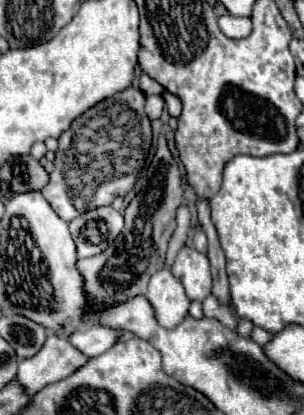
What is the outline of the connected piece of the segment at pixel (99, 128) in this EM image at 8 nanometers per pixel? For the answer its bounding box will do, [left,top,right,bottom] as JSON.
[46,87,150,221]

